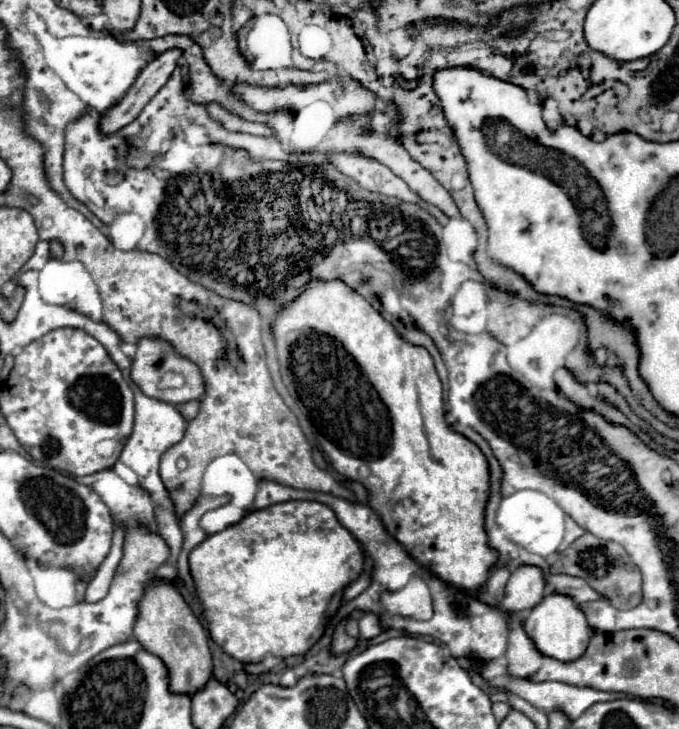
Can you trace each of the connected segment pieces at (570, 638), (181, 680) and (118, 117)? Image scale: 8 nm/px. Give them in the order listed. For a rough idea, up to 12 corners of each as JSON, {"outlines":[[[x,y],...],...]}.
{"outlines":[[[550,593],[524,625],[560,661],[586,651],[592,629],[570,595]],[[172,581],[146,585],[134,639],[192,695],[212,675],[206,631]],[[180,49],[160,53],[100,123],[110,135],[128,125],[166,85]]]}

